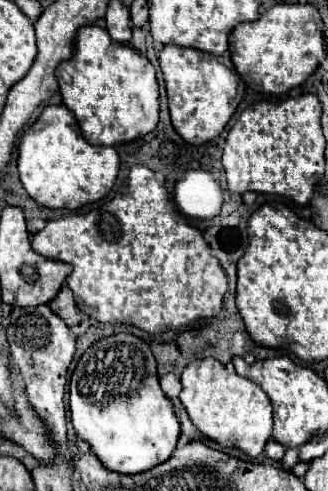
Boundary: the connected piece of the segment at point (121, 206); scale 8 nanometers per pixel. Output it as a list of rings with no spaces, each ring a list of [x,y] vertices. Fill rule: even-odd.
[[[131,167],[125,191],[115,195],[105,205],[105,210],[101,206],[85,215],[67,215],[49,221],[45,229],[33,235],[31,245],[35,253],[73,265],[67,285],[75,295],[75,303],[83,313],[101,323],[125,321],[147,333],[157,334],[167,329],[179,329],[195,319],[213,317],[221,311],[223,295],[227,291],[227,275],[211,255],[211,247],[201,231],[189,225],[177,211],[164,181],[163,174],[153,173],[149,167]]]

